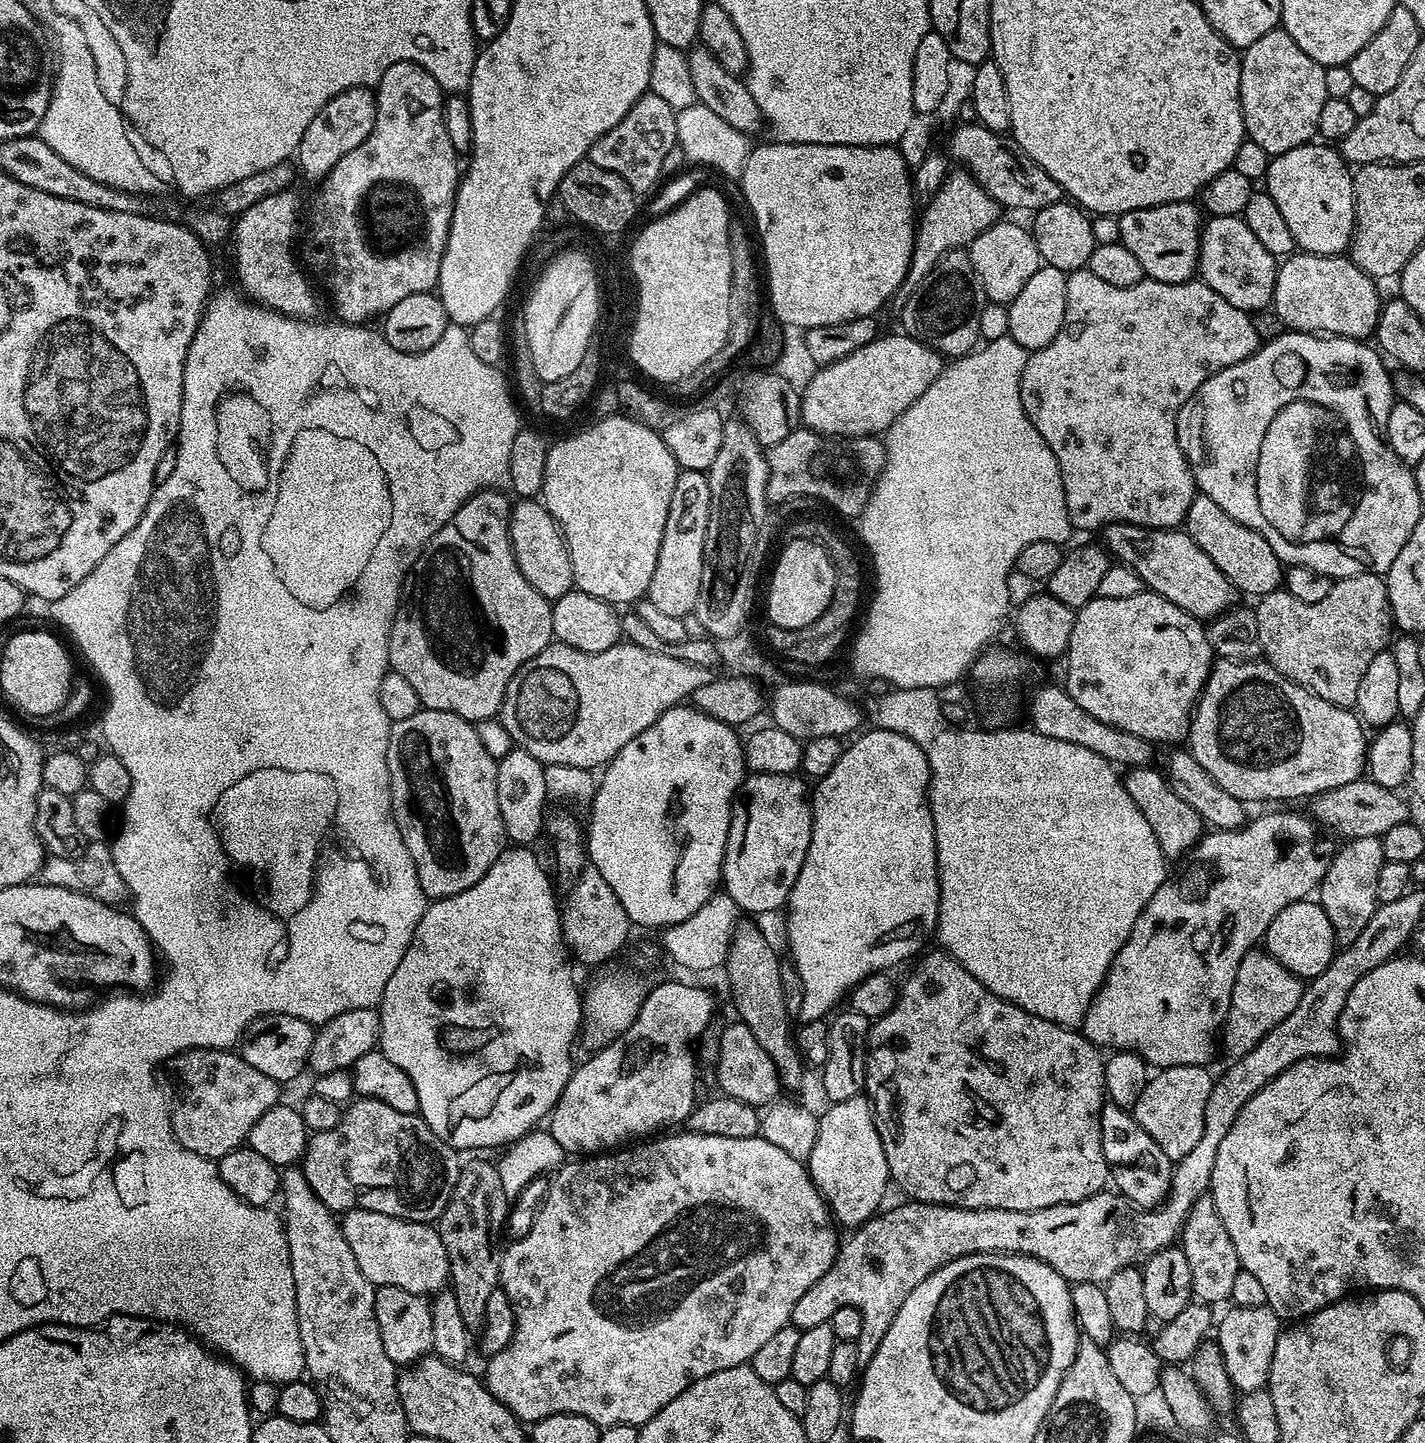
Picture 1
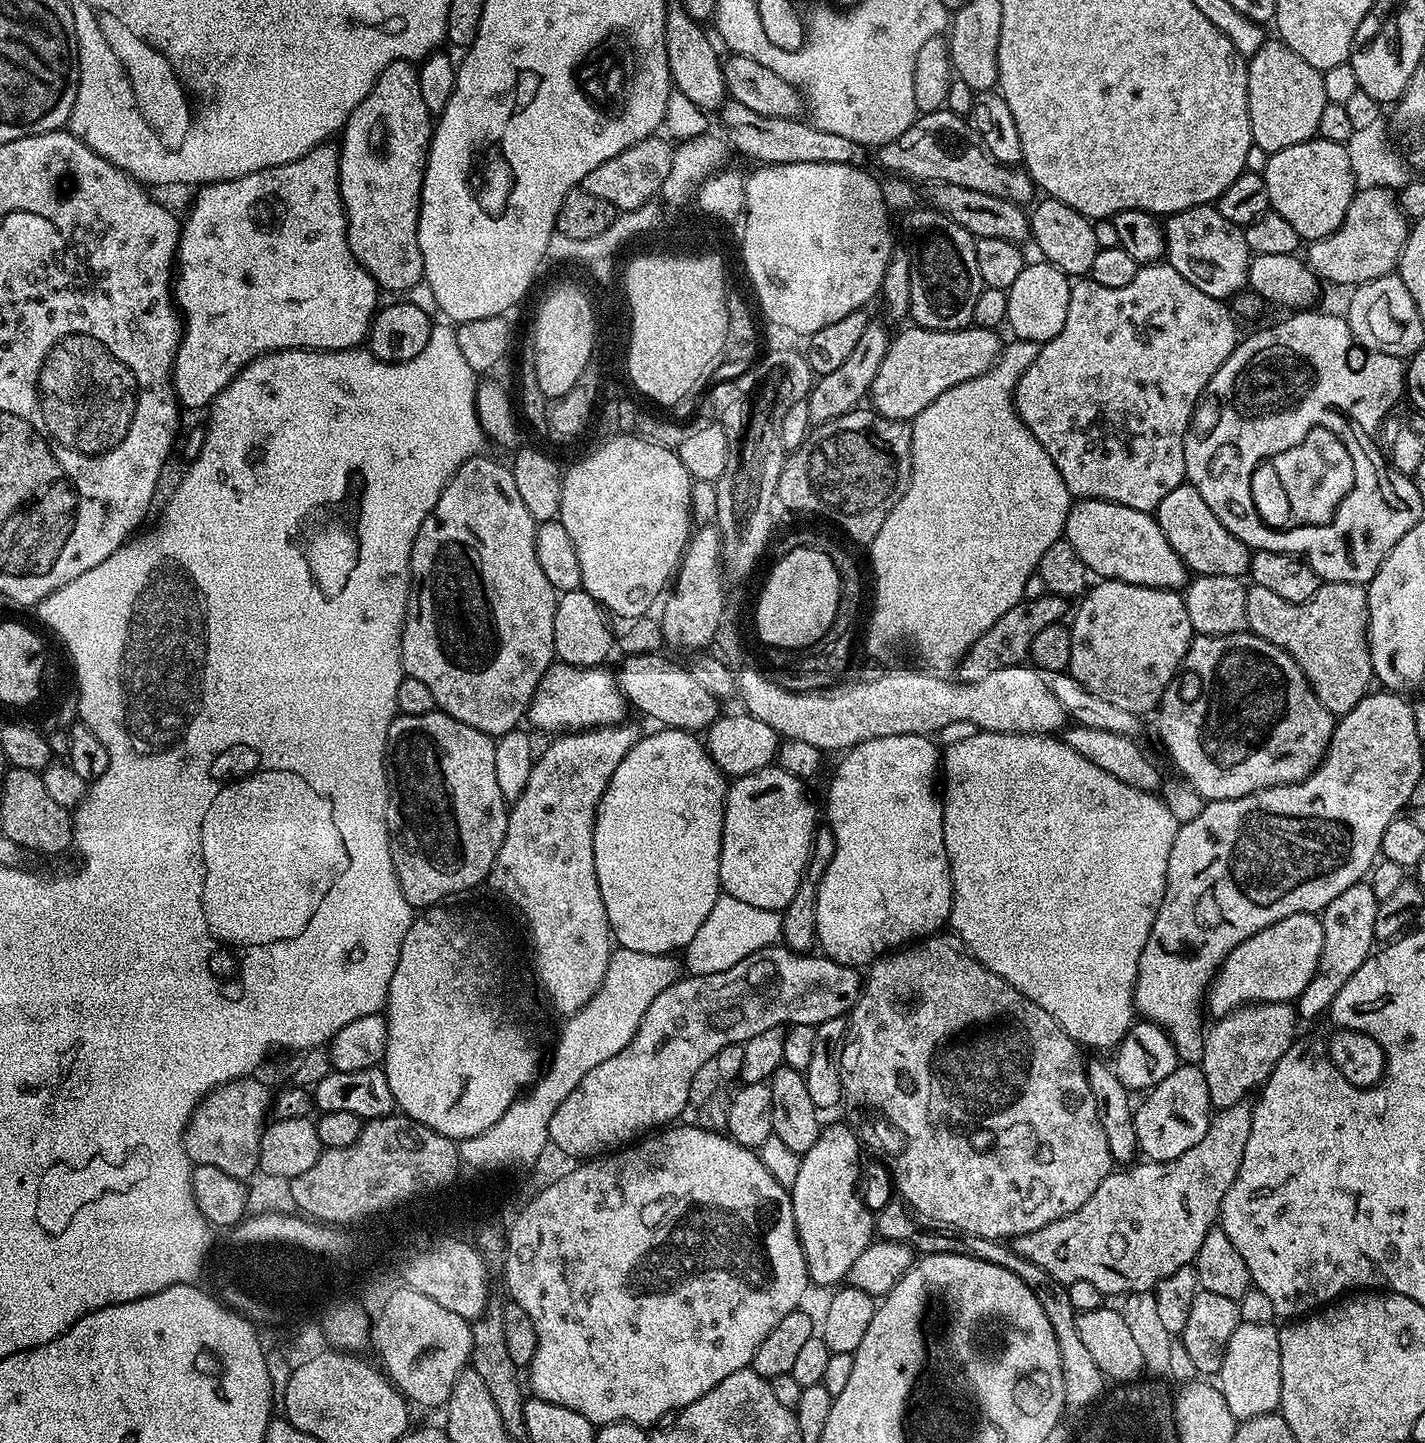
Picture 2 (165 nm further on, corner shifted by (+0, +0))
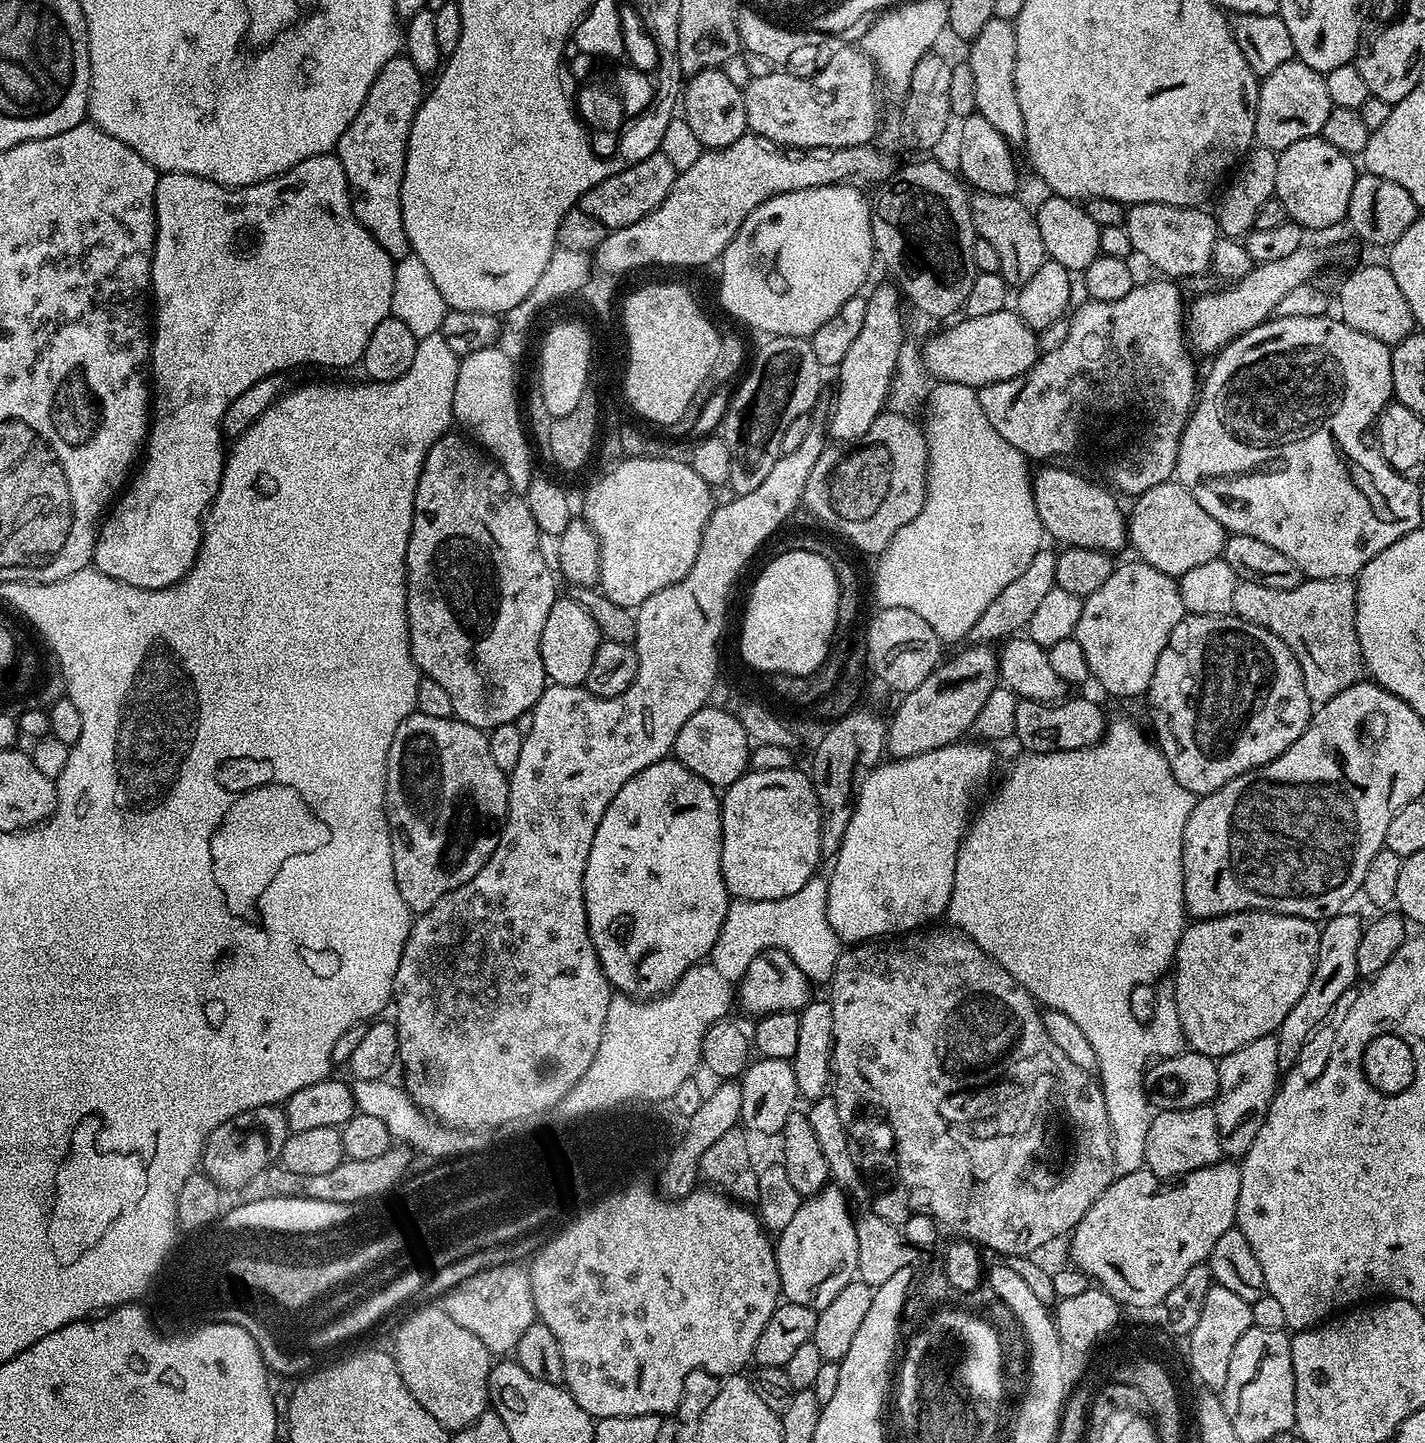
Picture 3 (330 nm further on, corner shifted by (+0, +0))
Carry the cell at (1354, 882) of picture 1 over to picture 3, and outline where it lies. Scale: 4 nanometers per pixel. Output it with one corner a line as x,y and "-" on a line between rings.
1345,910
1339,916
1332,916
1323,921
1310,986
1306,986
1306,994
1302,994
1302,998
1294,1002
1294,1010
1290,1010
1286,1018
1282,1018
1282,1026
1274,1034
1278,1041
1278,1062
1281,1069
1287,1070
1296,1065
1296,1060
1302,1054
1305,1042
1328,1019
1334,1006
1342,998
1342,994
1346,994
1357,983
1357,949
1363,938
1365,925
1360,924
1359,918
1351,916
1350,913
1351,911

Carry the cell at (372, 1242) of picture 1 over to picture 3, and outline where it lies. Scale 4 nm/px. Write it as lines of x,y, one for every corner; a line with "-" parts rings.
519,1263
482,1269
480,1273
466,1278
465,1281
449,1289
443,1295
442,1307
446,1314
450,1314
450,1318
454,1318
454,1322
458,1322
458,1326
470,1330
470,1334
474,1334
474,1338
478,1338
482,1342
482,1346
486,1346
489,1353
492,1354
497,1354
496,1352
511,1353
516,1347
518,1338
522,1338
522,1334
526,1334
526,1330
531,1324
537,1323
538,1320
536,1307
532,1301
530,1278

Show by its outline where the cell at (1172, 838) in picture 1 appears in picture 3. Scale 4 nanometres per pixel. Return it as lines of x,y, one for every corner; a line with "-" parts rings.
1018,699
1017,710
1014,711
1014,740
1021,744
1024,752
1069,752
1079,748
1090,748
1099,742
1108,729
1109,717
1104,717
1104,712
1092,700
1065,699
1055,704
1043,704
1033,700

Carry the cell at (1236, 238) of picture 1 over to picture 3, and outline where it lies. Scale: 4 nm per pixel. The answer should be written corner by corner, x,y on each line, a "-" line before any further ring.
1146,202
1145,204
1133,204
1125,211
1124,229
1126,234
1130,234
1130,246
1133,253
1138,257
1145,256
1154,267
1157,273
1168,278
1179,278
1190,274
1202,274
1209,271
1212,266
1212,255
1214,246
1218,239
1218,229
1216,227
1216,217
1211,211
1203,212
1203,207
1179,208
1170,206
1162,202

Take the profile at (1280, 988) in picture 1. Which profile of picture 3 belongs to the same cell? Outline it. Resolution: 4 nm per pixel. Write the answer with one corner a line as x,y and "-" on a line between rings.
1275,1035
1254,1038
1254,1042
1246,1042
1246,1046
1219,1057
1216,1069
1218,1094
1214,1101
1214,1111
1220,1135
1220,1151
1228,1158
1243,1158
1250,1146
1254,1146
1254,1138
1282,1079

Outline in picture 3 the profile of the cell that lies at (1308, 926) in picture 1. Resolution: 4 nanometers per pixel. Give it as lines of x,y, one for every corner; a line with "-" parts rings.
1231,912
1225,916
1215,916
1209,920
1193,919
1180,935
1174,961
1174,973
1176,972
1174,1011
1187,1047
1193,1052
1201,1052
1203,1056
1219,1058
1246,1046
1246,1042
1254,1042
1254,1038
1275,1034
1282,1026
1282,1018
1286,1018
1286,1014
1290,1014
1290,1010
1294,1010
1294,1002
1298,1002
1298,998
1302,998
1302,994
1306,994
1306,986
1310,986
1310,978
1314,974
1319,945
1320,928
1313,921
1301,916
1287,916
1277,912

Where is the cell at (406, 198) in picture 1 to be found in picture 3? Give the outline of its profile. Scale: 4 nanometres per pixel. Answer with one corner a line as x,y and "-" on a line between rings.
401,54
390,58
390,62
386,62
386,66
378,70
378,78
374,78
362,102
362,110
358,110
354,122
350,122
346,134
342,134
342,138
336,143
334,149
335,156
342,162
342,170
346,170
348,190
352,193
352,213
356,215
358,222
362,222
362,226
366,226
374,242
378,242
378,246
382,246
382,250
386,250
386,254
392,256
393,261
404,260
410,255
406,226
402,222
400,195
410,126
420,108
420,101
426,95
424,80
425,77
421,72
414,70
414,62
410,62
407,55

